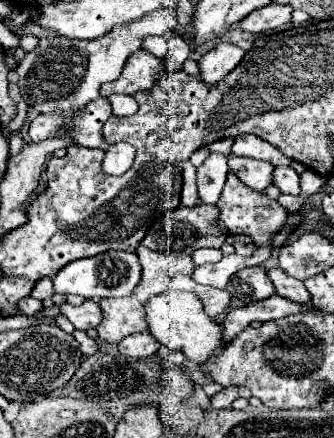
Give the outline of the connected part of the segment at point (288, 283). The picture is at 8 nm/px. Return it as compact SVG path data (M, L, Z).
M270 269L268 277L272 279L278 295L282 295L286 299L292 299L296 303L310 303L312 301L304 283L300 279L294 279L294 277L286 275L282 269Z

